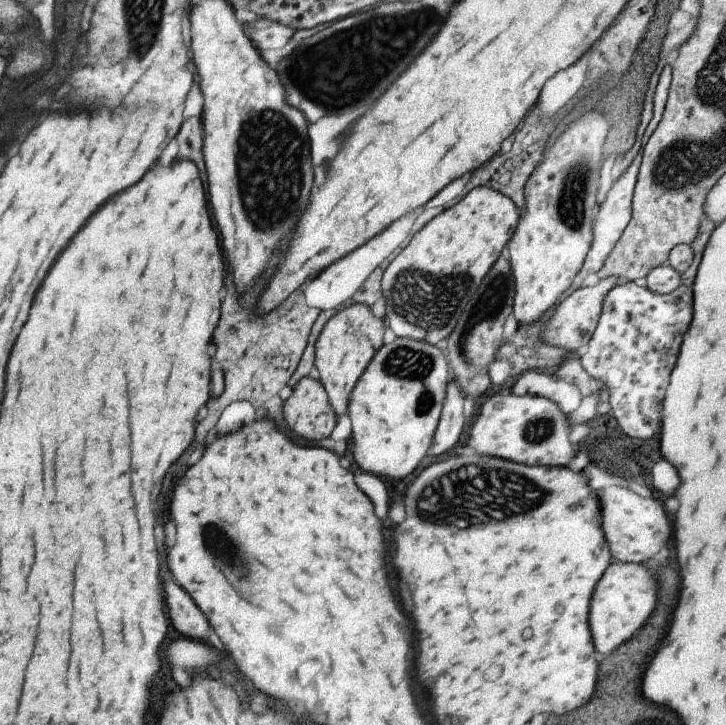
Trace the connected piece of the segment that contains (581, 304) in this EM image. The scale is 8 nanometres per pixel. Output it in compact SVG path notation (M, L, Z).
M608 277L601 279L596 286L577 288L570 296L559 302L544 320L545 327L541 330L541 341L551 347L565 349L570 356L573 352L578 354L582 352L596 330L604 297L619 281L617 277Z

